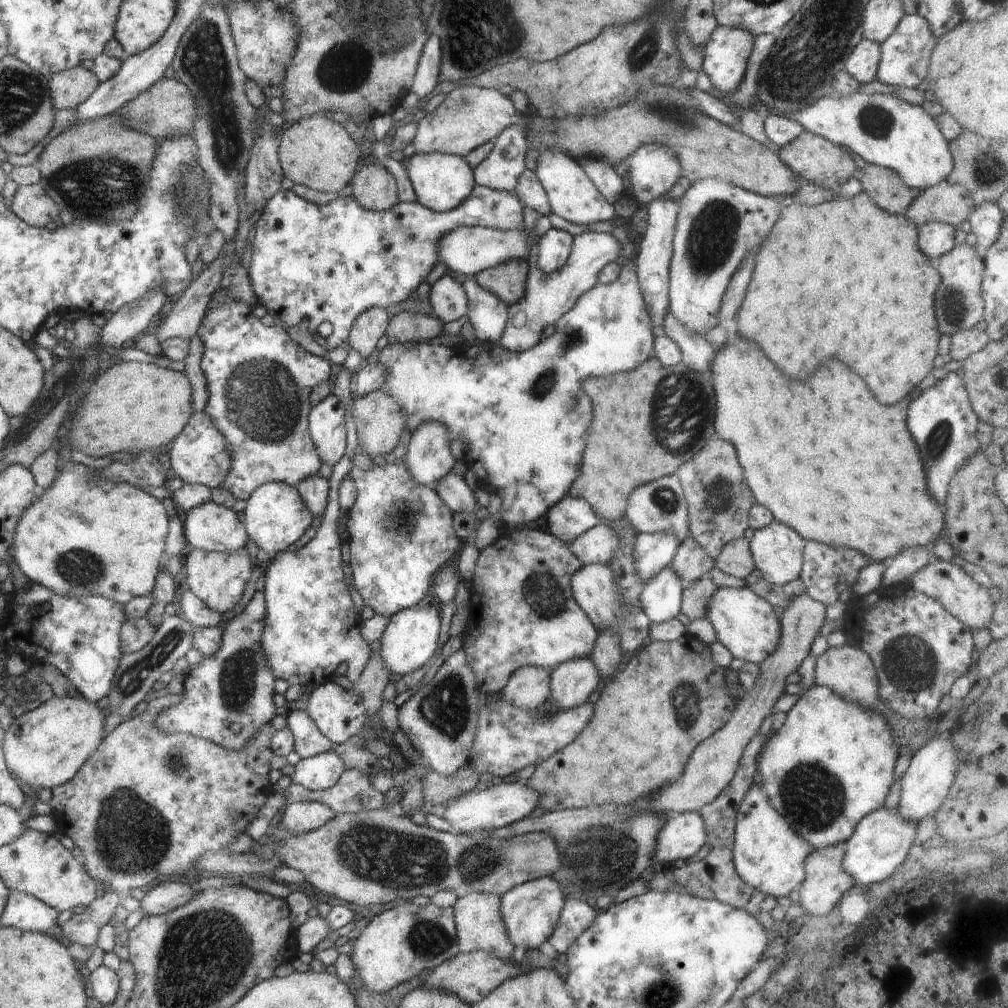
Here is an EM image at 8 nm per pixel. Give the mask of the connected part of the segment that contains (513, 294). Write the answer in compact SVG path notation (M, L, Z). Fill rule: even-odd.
M508 260L498 268L482 270L473 278L490 294L494 294L509 307L524 298L526 281L530 274L527 260Z

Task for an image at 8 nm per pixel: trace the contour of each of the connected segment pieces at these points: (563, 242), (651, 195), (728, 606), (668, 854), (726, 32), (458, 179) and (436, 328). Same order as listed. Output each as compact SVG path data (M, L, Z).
M551 228L538 241L536 268L542 274L552 274L560 270L569 259L572 245L573 236L570 233L562 229Z
M662 144L642 146L629 161L629 187L639 204L649 204L666 195L682 175L676 154Z
M747 587L720 588L708 604L706 617L716 631L717 640L733 658L760 664L778 648L781 636L780 618L764 598Z
M684 812L668 819L656 837L653 867L688 860L704 846L706 838L700 812Z
M718 25L701 55L701 69L719 92L734 92L744 78L754 46L751 32Z
M432 152L432 154L415 154L405 164L408 177L416 194L416 202L434 212L446 212L456 208L468 198L475 187L473 168L466 164L464 157Z
M401 312L390 318L385 341L428 343L441 336L445 323L434 314Z

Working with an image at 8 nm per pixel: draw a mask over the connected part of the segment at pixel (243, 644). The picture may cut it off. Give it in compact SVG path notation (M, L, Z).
M256 592L240 616L223 624L220 650L204 656L193 670L188 669L184 680L185 698L156 716L158 730L170 735L193 735L221 748L240 750L256 736L258 728L272 721L277 709L273 702L275 678L261 647L265 619L265 595Z

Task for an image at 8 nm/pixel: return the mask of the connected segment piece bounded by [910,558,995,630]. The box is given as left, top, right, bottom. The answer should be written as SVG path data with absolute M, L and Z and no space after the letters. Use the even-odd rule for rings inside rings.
M934 558L932 562L914 574L910 584L928 597L936 598L953 617L964 623L970 630L986 627L991 621L995 604L992 602L988 589L968 576L958 560L943 561Z

